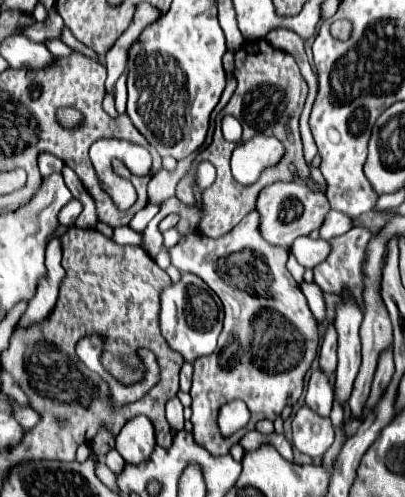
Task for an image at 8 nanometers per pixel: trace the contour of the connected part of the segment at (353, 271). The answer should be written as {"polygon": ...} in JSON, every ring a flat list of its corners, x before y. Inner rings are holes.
{"polygon":[[354,227,332,239,332,253,314,267,314,283,322,291,336,295,340,295,342,289,348,289,362,307,362,259,370,235,368,229]]}

